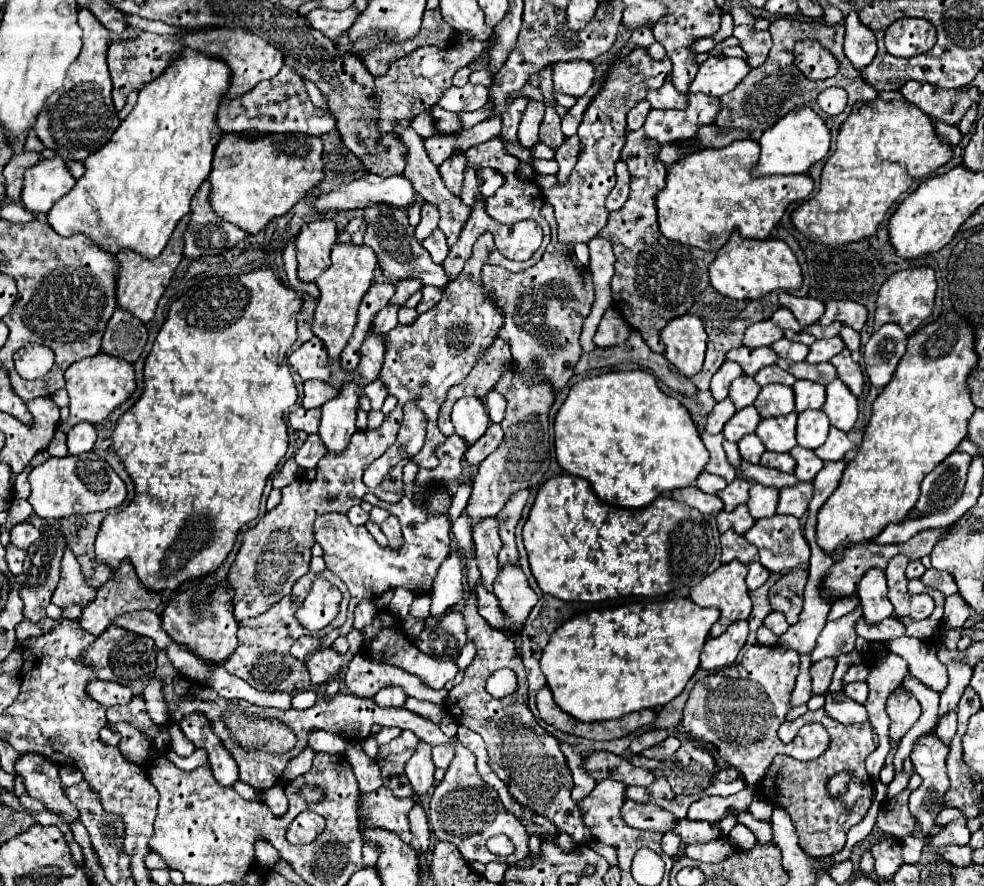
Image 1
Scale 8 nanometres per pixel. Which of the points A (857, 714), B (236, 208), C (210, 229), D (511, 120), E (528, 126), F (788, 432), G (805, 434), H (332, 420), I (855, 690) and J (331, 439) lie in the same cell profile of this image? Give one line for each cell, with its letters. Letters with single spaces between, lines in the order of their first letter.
A
B
C
D
E
F
G
H J
I

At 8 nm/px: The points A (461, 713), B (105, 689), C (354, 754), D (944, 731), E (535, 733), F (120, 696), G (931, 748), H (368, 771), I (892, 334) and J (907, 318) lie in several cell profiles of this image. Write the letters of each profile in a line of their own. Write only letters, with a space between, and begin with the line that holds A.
A E
B F
C H
D
G
I
J

